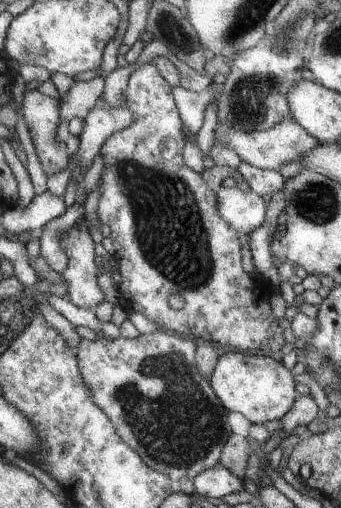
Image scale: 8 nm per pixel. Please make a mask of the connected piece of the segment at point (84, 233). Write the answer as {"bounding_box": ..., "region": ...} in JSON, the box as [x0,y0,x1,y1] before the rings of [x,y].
{"bounding_box":[60,216,104,310],"region":[[[83,216],[72,230],[60,236],[60,246],[68,256],[68,268],[62,273],[68,287],[66,298],[80,308],[94,310],[104,302],[104,292],[98,286],[98,266],[94,263],[96,244],[90,233],[90,221]]]}

